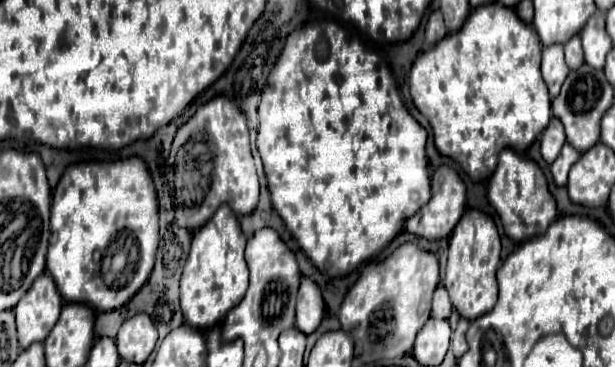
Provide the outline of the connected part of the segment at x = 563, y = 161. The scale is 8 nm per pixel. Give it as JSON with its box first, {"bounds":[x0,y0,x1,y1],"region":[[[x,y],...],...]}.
{"bounds":[551,143,581,185],"region":[[[565,143],[561,153],[557,155],[557,159],[553,161],[551,165],[551,173],[553,173],[553,179],[557,185],[565,185],[567,183],[567,173],[571,169],[571,165],[581,157],[581,153],[571,145],[571,143]]]}

